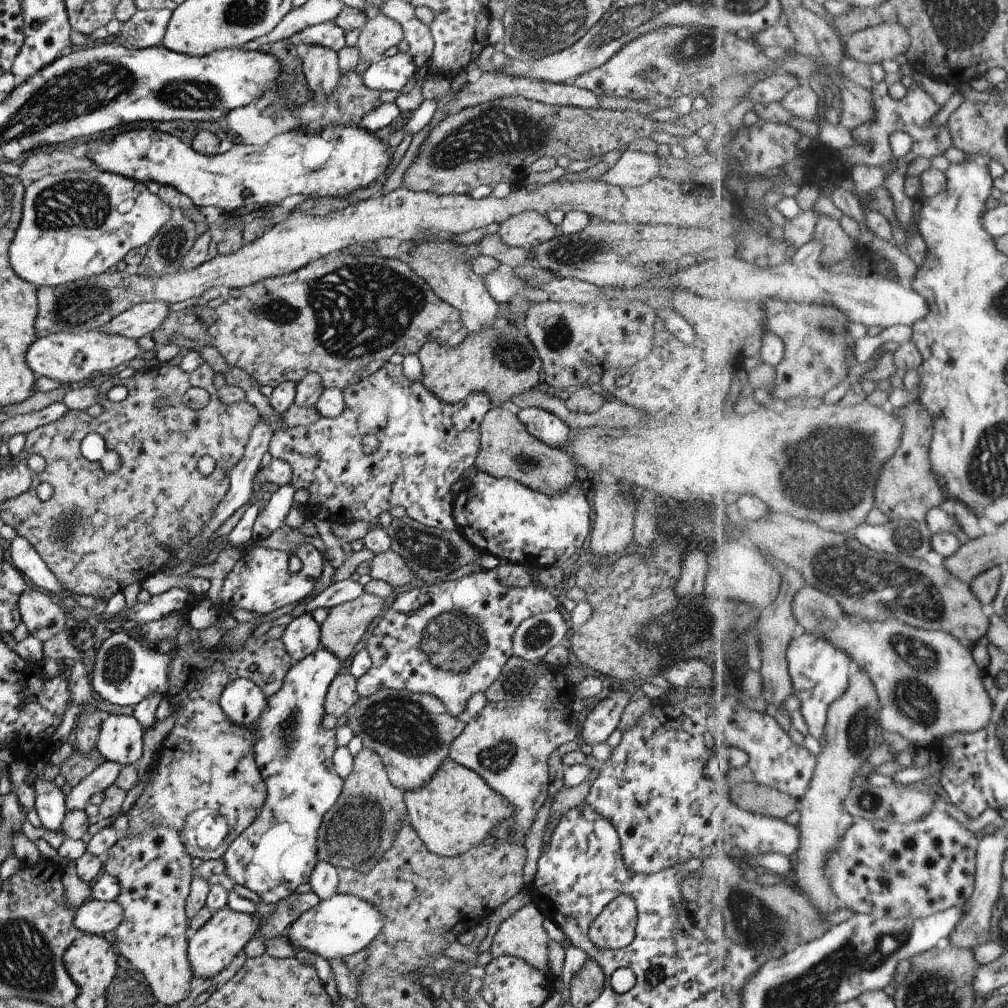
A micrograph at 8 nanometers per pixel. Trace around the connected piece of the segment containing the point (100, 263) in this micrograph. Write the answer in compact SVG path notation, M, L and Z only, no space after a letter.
M96 168L44 176L26 188L9 264L19 278L37 288L90 278L125 260L130 250L148 245L172 216L172 206L164 204L144 183L112 172Z

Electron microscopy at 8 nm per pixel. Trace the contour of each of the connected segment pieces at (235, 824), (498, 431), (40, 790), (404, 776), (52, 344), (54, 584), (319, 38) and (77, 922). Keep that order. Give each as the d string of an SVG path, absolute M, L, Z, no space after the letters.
M252 635L240 646L217 646L204 650L201 642L186 644L184 648L175 650L170 674L168 674L168 696L175 710L176 724L164 738L156 766L148 774L144 790L136 804L127 812L130 826L120 837L136 836L152 826L175 827L180 832L180 838L186 844L190 856L204 860L221 858L230 844L256 820L259 810L266 802L266 782L262 780L256 762L254 761L254 744L256 738L252 728L232 724L222 706L220 696L224 688L238 679L252 680L263 694L264 700L277 694L284 684L284 678L292 668L293 661L285 652L282 640L271 640L267 635Z
M492 406L480 426L480 433L481 448L476 458L476 468L494 478L508 478L548 496L562 494L583 479L583 473L566 451L537 440L510 410Z
M36 778L31 784L36 794L36 804L34 808L40 817L41 826L50 832L64 835L64 818L67 814L65 796L62 790L55 786L55 783Z
M384 689L360 698L346 714L346 725L350 726L353 736L360 736L363 748L370 748L380 756L390 782L400 790L416 790L424 786L432 774L446 761L452 742L462 733L465 723L448 714L444 704L432 694L414 694L408 690Z
M99 327L96 330L65 331L38 337L28 348L26 363L37 378L46 377L71 387L85 384L95 372L114 369L124 362L129 363L142 352L143 349L135 339L106 334Z
M16 536L12 542L5 547L10 550L10 562L20 570L25 579L35 586L37 589L46 590L56 594L64 594L64 586L60 584L60 580L56 578L44 560L36 553L36 550L30 545L30 542L22 536Z
M328 22L308 26L288 38L294 45L305 44L308 46L320 45L335 52L339 52L346 47L345 31L335 23Z
M90 899L77 908L73 924L83 934L102 935L122 922L122 906L116 901Z

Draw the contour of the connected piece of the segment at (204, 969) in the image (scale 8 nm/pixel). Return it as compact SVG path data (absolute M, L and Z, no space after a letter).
M229 907L214 913L214 916L188 940L188 960L194 982L203 982L226 969L260 926L260 920L256 914L236 912Z

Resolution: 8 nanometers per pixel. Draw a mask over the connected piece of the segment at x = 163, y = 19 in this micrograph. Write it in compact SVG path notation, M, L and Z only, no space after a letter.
M138 10L128 22L121 25L121 42L133 49L162 45L172 11Z

